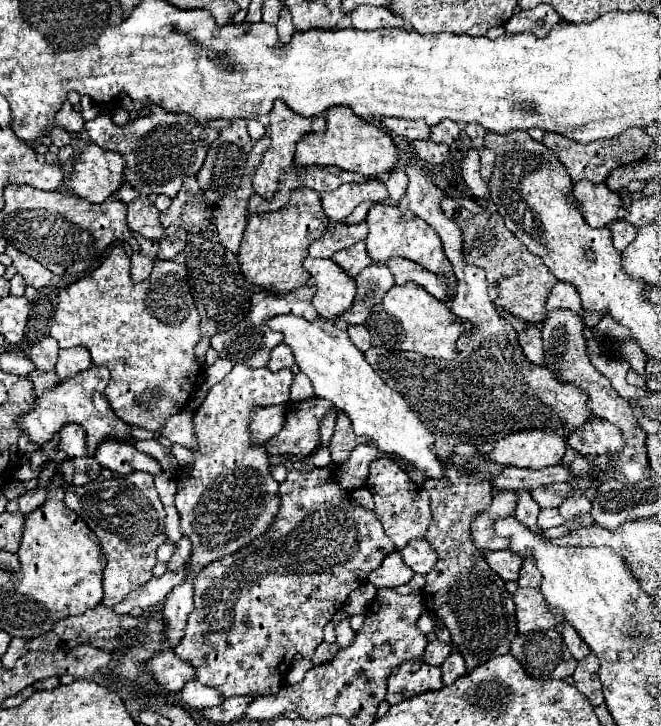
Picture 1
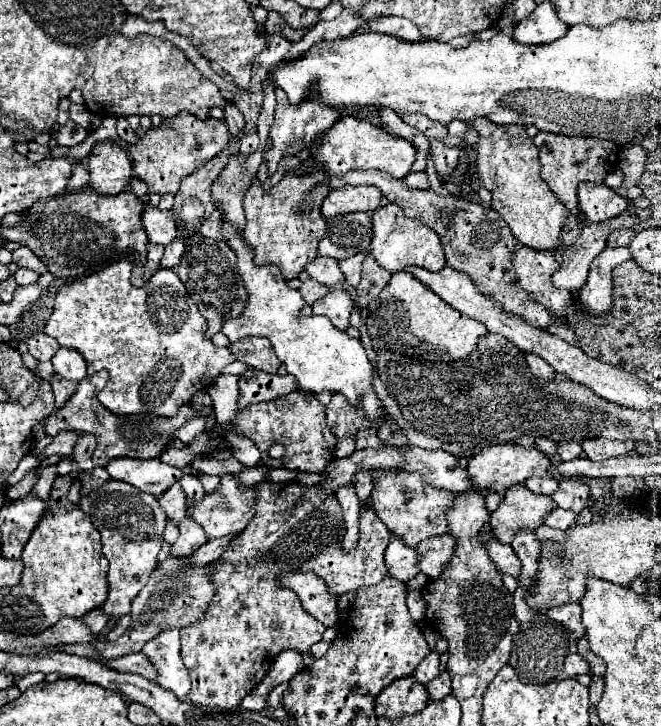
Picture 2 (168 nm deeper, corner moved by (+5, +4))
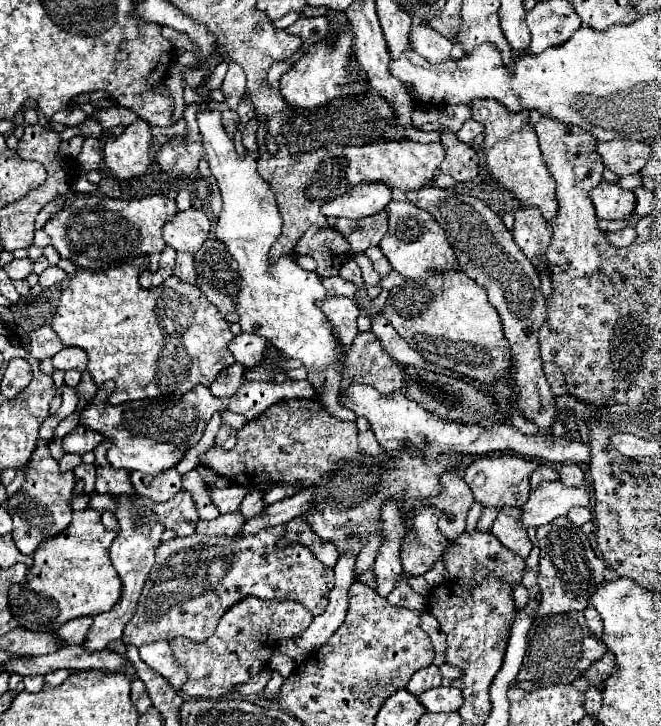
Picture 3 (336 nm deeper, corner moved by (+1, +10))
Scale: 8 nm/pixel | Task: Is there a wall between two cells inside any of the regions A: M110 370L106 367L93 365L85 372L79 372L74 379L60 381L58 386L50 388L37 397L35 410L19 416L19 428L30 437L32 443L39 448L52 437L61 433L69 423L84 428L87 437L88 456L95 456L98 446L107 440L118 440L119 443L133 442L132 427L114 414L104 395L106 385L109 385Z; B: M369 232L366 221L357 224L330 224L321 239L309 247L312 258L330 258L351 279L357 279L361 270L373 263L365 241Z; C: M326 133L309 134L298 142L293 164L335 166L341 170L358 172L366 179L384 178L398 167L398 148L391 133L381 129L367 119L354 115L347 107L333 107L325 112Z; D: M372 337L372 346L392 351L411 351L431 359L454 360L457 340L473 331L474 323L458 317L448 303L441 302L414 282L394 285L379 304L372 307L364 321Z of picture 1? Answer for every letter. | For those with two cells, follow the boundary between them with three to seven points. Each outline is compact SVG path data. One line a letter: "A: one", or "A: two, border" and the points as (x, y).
A: one
B: two, border (364, 243), (356, 242), (350, 247), (337, 251), (330, 258)
C: one
D: one

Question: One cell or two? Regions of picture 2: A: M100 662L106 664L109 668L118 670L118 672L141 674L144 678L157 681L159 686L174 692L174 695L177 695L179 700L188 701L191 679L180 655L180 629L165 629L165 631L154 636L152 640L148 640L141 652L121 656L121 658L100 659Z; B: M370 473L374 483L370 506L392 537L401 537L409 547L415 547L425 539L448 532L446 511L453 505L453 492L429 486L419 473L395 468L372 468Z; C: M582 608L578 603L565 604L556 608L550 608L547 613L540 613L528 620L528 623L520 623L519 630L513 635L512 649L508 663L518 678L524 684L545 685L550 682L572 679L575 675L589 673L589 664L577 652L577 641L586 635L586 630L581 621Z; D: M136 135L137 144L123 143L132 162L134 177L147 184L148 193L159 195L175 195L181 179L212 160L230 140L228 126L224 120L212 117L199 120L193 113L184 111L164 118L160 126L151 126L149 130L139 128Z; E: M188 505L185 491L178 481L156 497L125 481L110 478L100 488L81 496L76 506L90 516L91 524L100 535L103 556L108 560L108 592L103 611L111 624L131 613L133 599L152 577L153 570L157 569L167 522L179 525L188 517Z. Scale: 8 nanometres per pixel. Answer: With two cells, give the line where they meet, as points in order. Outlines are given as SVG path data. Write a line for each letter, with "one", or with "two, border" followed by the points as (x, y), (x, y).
A: two, border (142, 650), (157, 672), (156, 680)
B: one
C: two, border (545, 614), (566, 627), (576, 641)
D: one
E: two, border (157, 497), (156, 500), (168, 521)

